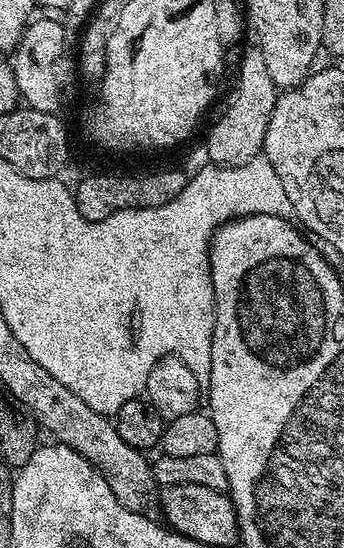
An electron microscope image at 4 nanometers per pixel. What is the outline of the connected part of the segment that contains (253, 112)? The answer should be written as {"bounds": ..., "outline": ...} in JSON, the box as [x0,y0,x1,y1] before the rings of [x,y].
{"bounds":[208,48,278,168],"outline":[[[251,48],[240,58],[240,71],[236,74],[236,87],[228,94],[224,111],[216,118],[216,123],[208,130],[209,163],[229,168],[239,168],[263,151],[266,128],[270,128],[270,116],[278,97],[278,88],[270,80],[266,69],[266,56],[259,48]]]}

